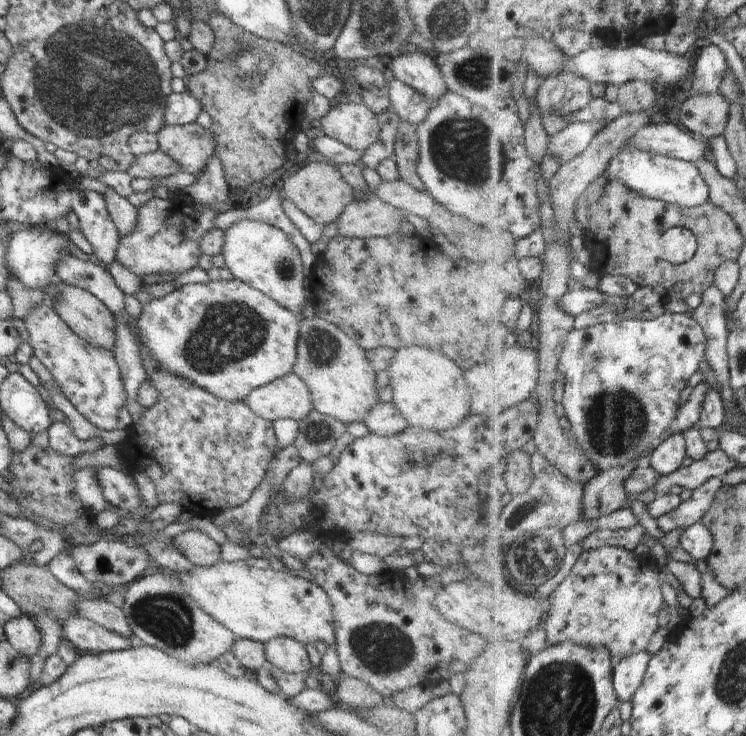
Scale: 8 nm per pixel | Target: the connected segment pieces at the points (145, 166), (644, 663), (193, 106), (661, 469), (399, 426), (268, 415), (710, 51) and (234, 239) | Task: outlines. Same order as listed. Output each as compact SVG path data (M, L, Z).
M160 149L156 152L137 155L135 163L127 170L132 178L162 178L182 172L182 167Z
M640 651L627 656L615 667L615 687L623 703L634 699L639 688L643 686L652 659L649 651Z
M188 90L181 93L172 92L163 110L162 127L197 122L201 110L201 101L192 96Z
M676 433L662 441L650 454L648 463L660 474L671 475L683 468L688 458L688 441L684 433Z
M382 402L368 413L364 424L368 426L371 434L383 437L400 434L410 426L394 404Z
M288 373L270 384L255 388L248 393L244 402L258 415L270 422L278 419L301 421L312 409L313 402L306 383L296 374Z
M718 45L704 48L695 64L692 93L717 93L730 68L726 53Z
M248 219L241 220L224 232L225 243L221 254L234 279L263 292L297 316L299 322L305 318L302 308L308 302L304 285L308 275L298 249L288 236L279 228Z

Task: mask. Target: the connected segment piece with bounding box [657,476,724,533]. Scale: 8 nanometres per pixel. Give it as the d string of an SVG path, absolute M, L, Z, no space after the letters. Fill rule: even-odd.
M720 476L712 478L702 484L699 489L693 491L691 498L684 500L682 504L672 512L657 518L658 527L665 533L672 532L676 528L690 528L693 524L702 523L704 517L716 502L716 497L724 487Z

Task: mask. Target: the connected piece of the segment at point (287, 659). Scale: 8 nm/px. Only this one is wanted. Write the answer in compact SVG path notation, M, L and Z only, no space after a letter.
M276 637L263 643L267 664L287 673L314 673L305 645L290 637Z

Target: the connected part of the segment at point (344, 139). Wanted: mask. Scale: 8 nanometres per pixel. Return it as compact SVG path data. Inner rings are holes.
M342 99L332 104L316 129L350 148L365 151L379 139L381 128L377 116L364 103Z

